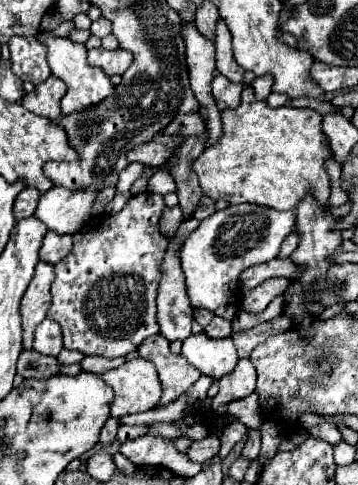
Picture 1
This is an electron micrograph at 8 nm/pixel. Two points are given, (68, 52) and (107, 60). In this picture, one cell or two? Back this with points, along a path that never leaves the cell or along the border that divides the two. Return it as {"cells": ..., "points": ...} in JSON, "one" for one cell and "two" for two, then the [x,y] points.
{"cells":"two","points":[[87,50],[88,63],[91,66],[100,68],[106,75],[108,75],[108,77],[111,77]]}

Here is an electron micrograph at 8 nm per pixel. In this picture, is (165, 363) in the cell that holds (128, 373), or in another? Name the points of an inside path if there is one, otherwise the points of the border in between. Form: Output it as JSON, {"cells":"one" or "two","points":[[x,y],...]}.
{"cells":"two","points":[[138,357],[151,361],[152,363],[154,363],[156,369],[158,370],[158,375],[160,376],[163,387],[160,405]]}

